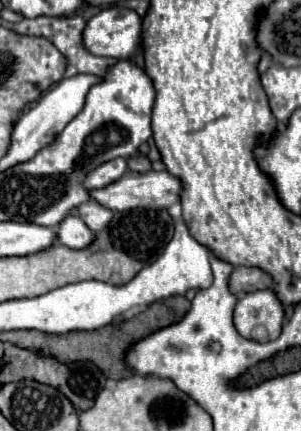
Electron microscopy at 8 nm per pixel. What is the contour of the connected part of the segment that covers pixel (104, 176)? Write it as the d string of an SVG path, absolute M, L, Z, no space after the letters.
M117 157L113 161L107 161L101 167L97 167L93 173L87 175L85 187L87 189L103 189L103 187L111 185L113 181L121 179L123 173L127 173L127 169L129 169L127 167L127 159L123 159L123 157Z

